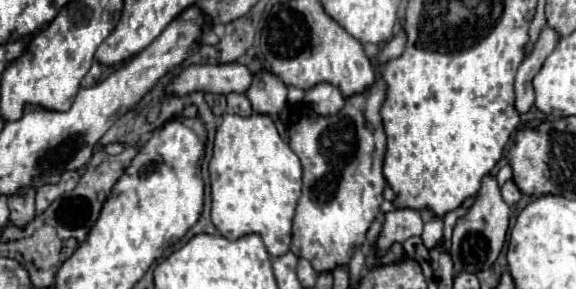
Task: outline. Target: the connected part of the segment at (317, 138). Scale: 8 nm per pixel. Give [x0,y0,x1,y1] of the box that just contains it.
[289,18,407,272]

